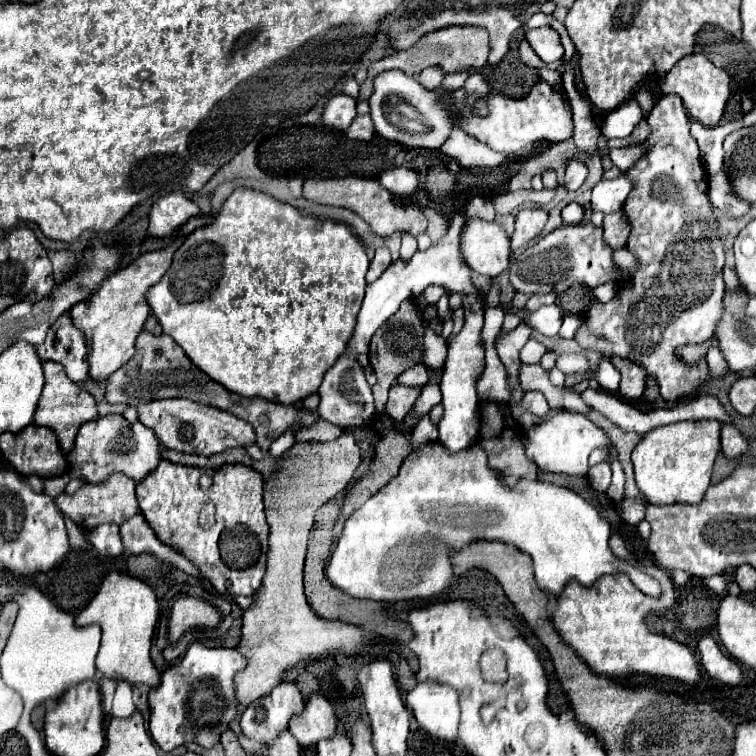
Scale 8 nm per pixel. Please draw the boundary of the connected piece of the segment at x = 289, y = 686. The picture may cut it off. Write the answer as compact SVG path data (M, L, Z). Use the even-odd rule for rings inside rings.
M282 680L268 696L252 702L242 718L240 726L244 736L258 740L258 742L270 742L280 732L288 730L288 724L296 712L302 712L304 698L294 682Z

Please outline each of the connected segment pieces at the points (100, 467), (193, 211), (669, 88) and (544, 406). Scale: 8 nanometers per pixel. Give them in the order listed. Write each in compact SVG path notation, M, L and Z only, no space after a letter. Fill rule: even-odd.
M108 414L82 424L76 436L74 450L68 452L64 458L68 462L66 474L88 484L106 482L108 476L116 472L126 474L134 482L142 482L160 462L160 444L150 428L142 424L130 424L120 414Z
M170 192L162 196L158 202L154 202L150 210L148 232L158 238L170 236L178 226L188 222L188 218L198 216L198 212L200 208L182 192Z
M690 54L684 56L662 80L658 80L658 90L660 94L678 94L684 102L686 114L698 122L702 122L704 126L716 126L718 120L722 118L724 110L726 110L726 102L732 94L730 90L730 76L714 66L704 54Z
M526 392L524 400L522 400L522 408L528 408L530 412L534 412L540 418L548 416L552 410L542 392Z

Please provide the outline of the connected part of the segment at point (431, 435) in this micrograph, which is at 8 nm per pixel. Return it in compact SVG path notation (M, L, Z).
M430 416L420 418L420 422L416 424L414 434L412 434L412 450L418 450L422 444L434 440L436 436L438 436L438 432L436 432L436 424L432 422L432 418Z

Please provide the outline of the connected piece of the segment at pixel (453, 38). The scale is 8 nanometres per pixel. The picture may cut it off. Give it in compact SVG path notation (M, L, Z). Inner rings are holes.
M446 26L436 32L430 32L428 36L422 36L412 48L394 52L392 56L386 56L378 62L374 62L368 70L366 82L360 86L360 100L368 100L372 96L372 80L386 70L402 70L406 76L416 76L428 66L438 66L446 74L454 72L464 72L464 70L480 70L482 66L488 64L488 54L490 54L490 38L484 28L476 26Z

